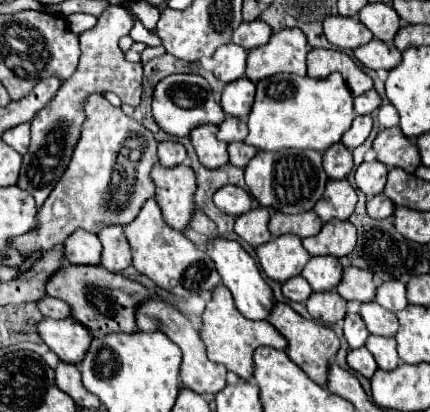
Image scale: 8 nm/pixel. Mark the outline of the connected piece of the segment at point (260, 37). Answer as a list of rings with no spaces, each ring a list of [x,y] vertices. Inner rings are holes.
[[[256,19],[256,21],[250,21],[250,23],[242,23],[234,35],[232,35],[232,43],[244,47],[246,51],[248,49],[254,49],[254,47],[260,47],[260,45],[266,45],[268,39],[272,35],[272,29],[262,21],[262,19]]]

